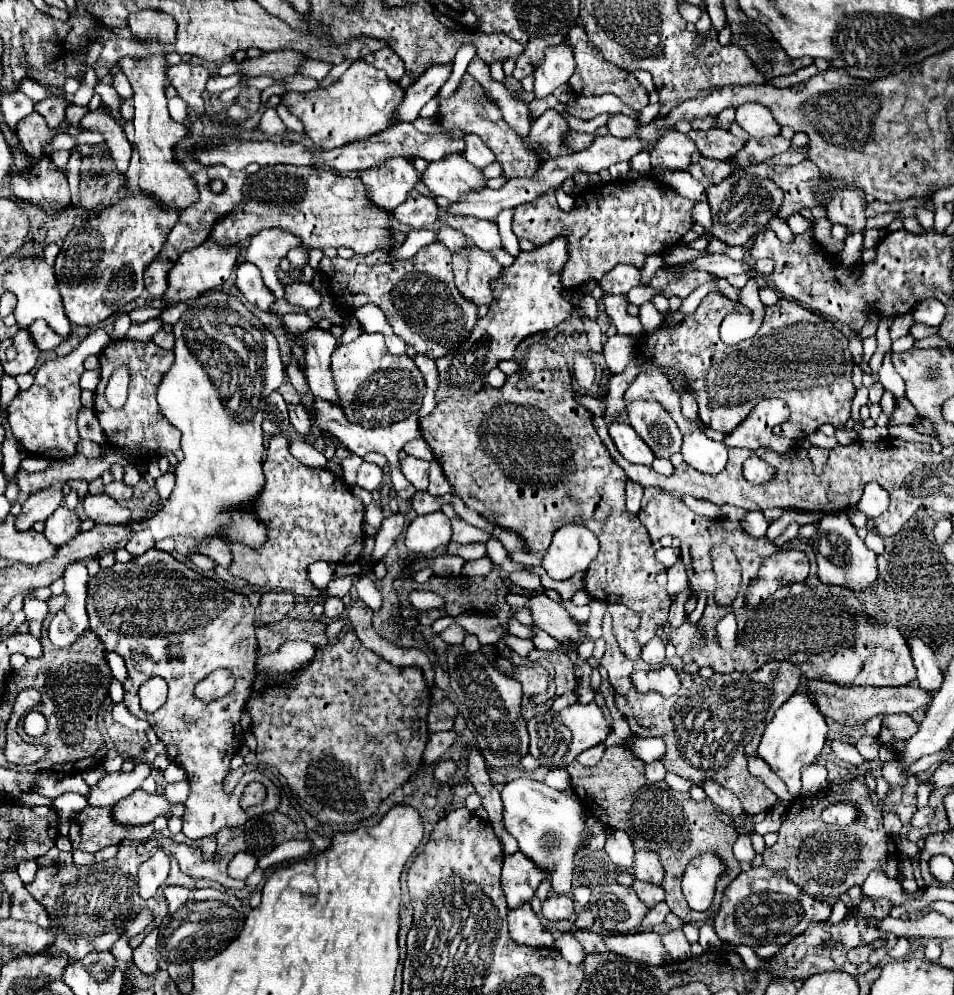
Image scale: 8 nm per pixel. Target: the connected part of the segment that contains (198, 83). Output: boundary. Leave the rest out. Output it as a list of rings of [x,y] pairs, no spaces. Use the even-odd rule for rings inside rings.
[[[179,63],[179,65],[171,65],[167,69],[167,77],[169,77],[171,85],[177,89],[177,95],[191,109],[195,109],[197,115],[205,115],[205,105],[203,105],[201,93],[205,91],[209,71],[203,65]]]

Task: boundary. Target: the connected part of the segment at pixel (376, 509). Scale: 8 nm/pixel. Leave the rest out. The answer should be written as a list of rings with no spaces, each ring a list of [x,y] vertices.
[[[371,503],[371,505],[365,509],[365,521],[379,531],[381,521],[383,521],[383,511],[381,511],[379,503]]]

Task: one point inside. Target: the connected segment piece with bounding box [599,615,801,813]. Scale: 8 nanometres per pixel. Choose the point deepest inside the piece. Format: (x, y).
(706, 725)

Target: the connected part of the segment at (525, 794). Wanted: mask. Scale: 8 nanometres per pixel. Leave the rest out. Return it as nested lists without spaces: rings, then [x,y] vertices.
[[[521,777],[509,781],[503,787],[501,799],[505,827],[519,841],[519,851],[549,875],[551,887],[557,893],[567,895],[573,885],[575,855],[593,837],[587,827],[587,813],[573,789],[559,791],[547,787],[541,781]]]

